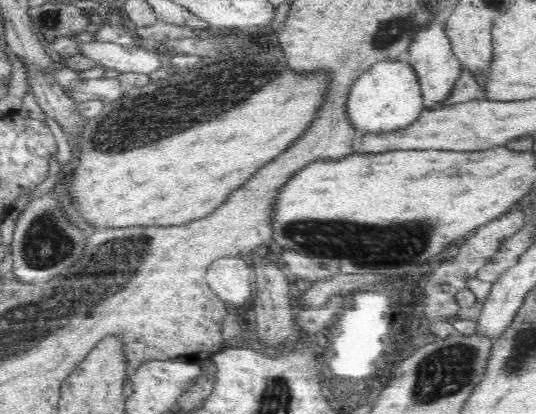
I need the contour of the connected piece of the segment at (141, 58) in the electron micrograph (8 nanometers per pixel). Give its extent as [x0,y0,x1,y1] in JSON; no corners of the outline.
[77,41,162,75]

